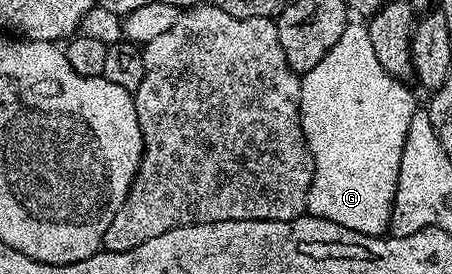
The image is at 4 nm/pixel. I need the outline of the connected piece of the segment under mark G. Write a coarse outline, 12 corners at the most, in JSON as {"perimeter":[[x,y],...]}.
{"perimeter":[[413,90],[300,95],[308,211],[382,237]]}

